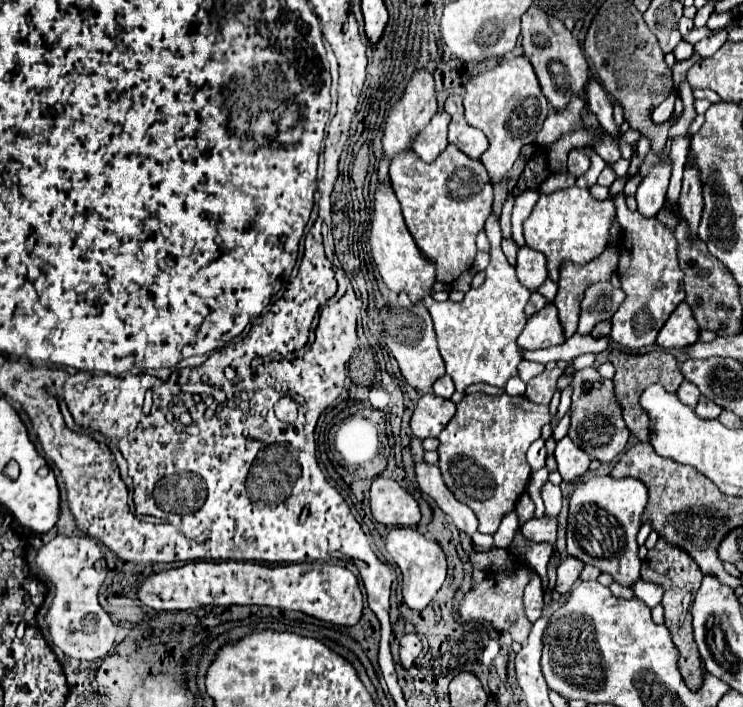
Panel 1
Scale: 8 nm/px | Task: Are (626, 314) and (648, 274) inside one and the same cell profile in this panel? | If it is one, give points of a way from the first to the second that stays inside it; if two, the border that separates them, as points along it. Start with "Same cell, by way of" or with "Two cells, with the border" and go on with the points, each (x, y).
Same cell, by way of (645, 295)

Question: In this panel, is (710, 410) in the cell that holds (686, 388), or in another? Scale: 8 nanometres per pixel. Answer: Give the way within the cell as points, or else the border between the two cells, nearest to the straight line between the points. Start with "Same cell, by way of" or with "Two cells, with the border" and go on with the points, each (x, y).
Two cells, with the border (694, 409), (696, 409), (696, 406), (698, 405), (701, 396)

